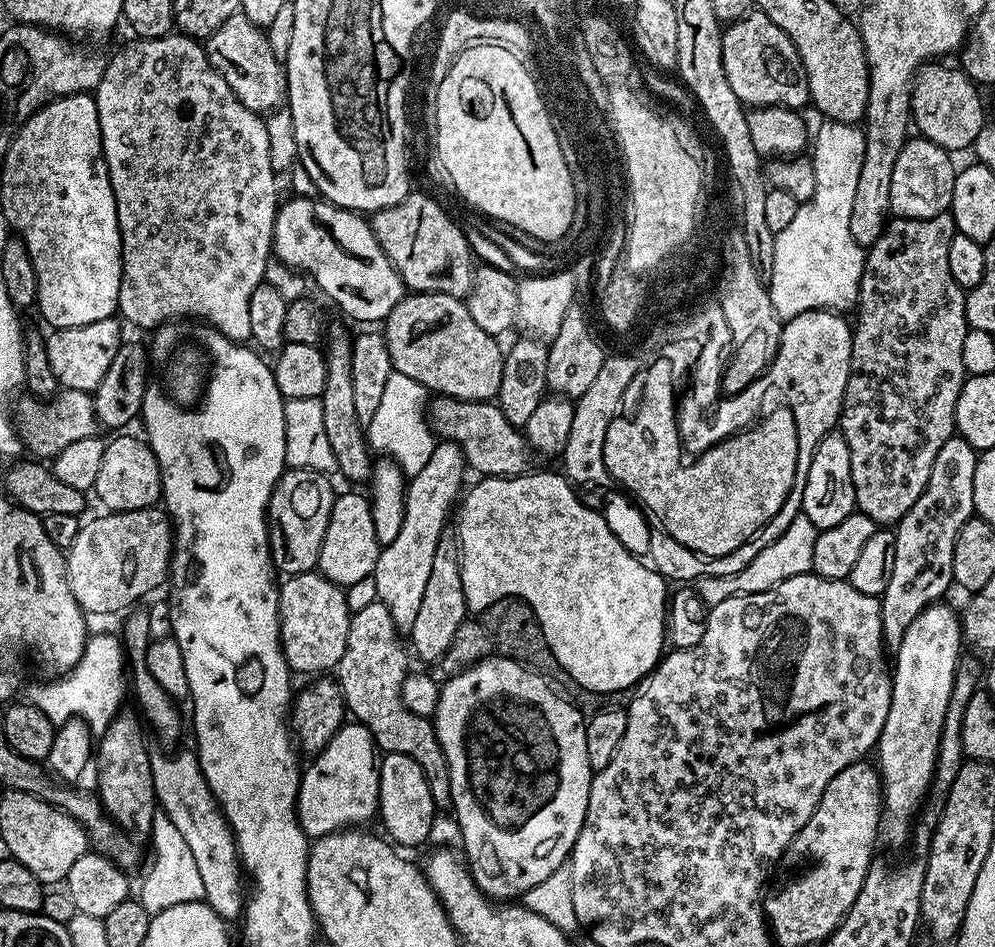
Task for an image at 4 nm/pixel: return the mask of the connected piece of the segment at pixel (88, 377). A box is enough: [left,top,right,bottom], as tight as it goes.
[46,319,122,394]

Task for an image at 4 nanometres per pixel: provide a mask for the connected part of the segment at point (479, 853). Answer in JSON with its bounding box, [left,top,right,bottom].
[434,657,593,902]

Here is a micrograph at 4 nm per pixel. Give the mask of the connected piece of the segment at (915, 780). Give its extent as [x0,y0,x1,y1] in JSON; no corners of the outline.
[874,602,962,845]

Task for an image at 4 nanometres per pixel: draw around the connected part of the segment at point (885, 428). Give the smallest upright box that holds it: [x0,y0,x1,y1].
[838,211,969,526]

